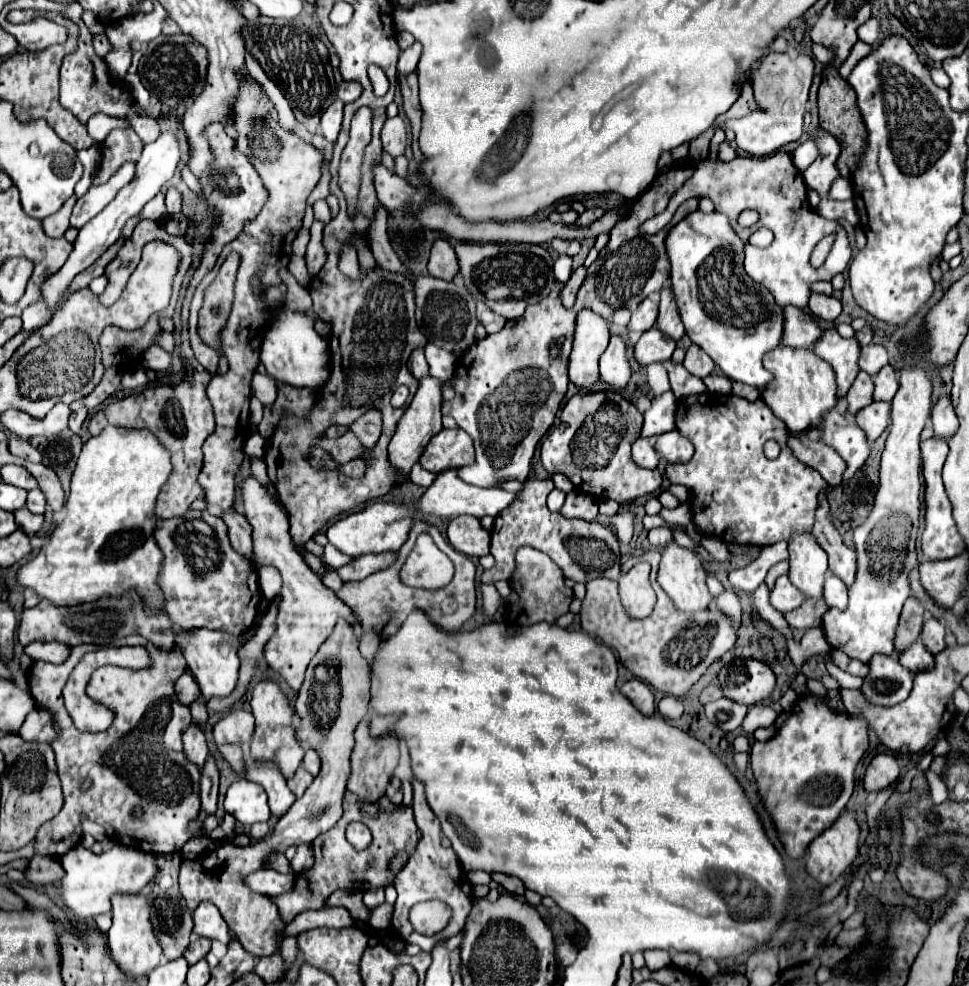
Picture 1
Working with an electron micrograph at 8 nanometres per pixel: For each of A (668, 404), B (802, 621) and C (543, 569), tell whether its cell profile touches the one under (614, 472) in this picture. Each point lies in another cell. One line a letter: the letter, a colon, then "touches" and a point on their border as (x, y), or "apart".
A: touches (641, 426)
B: apart
C: apart

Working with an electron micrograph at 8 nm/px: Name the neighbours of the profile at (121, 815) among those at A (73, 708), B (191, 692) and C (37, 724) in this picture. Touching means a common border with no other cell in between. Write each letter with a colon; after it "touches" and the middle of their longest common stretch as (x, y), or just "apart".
A: touches (68, 713)
B: touches (176, 695)
C: touches (53, 719)

